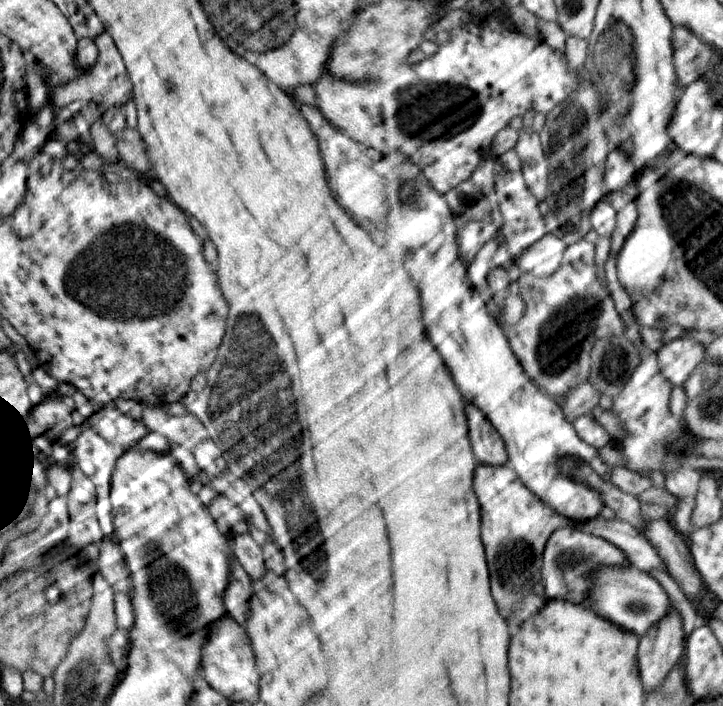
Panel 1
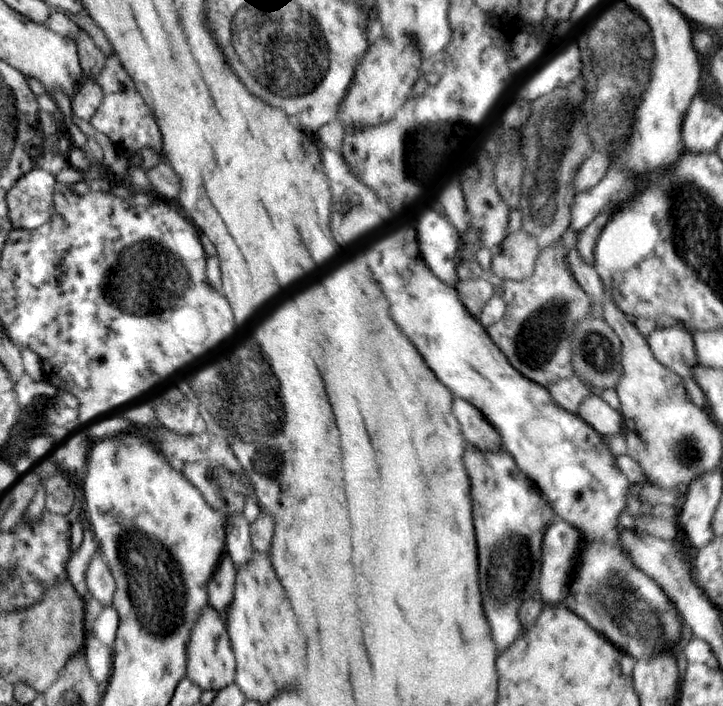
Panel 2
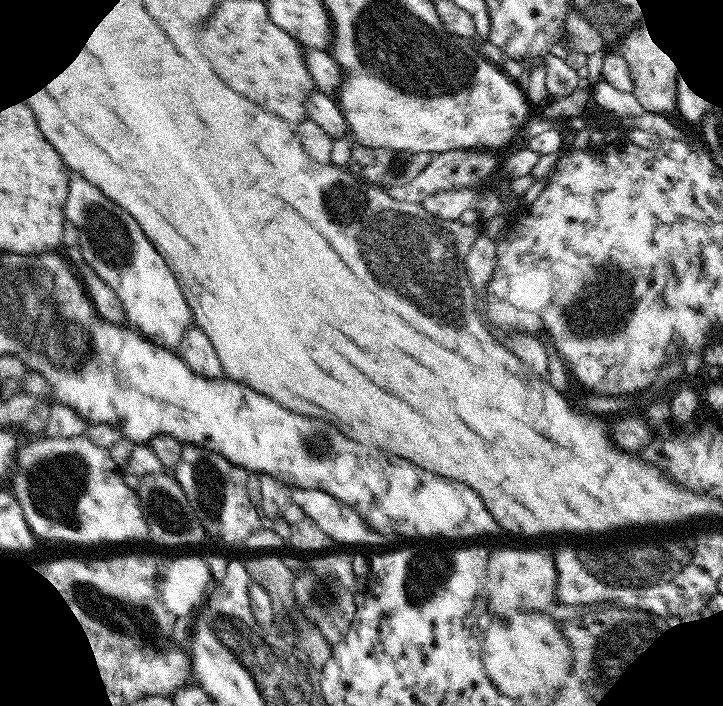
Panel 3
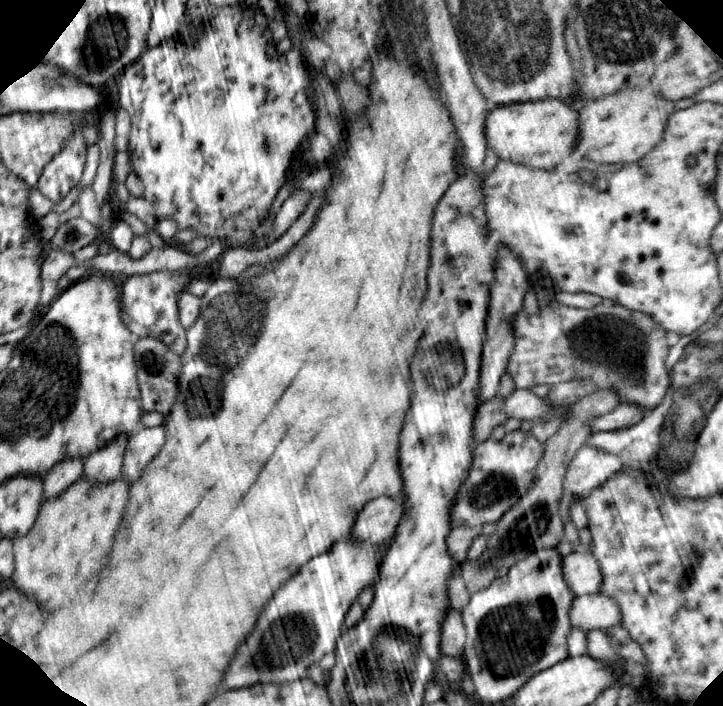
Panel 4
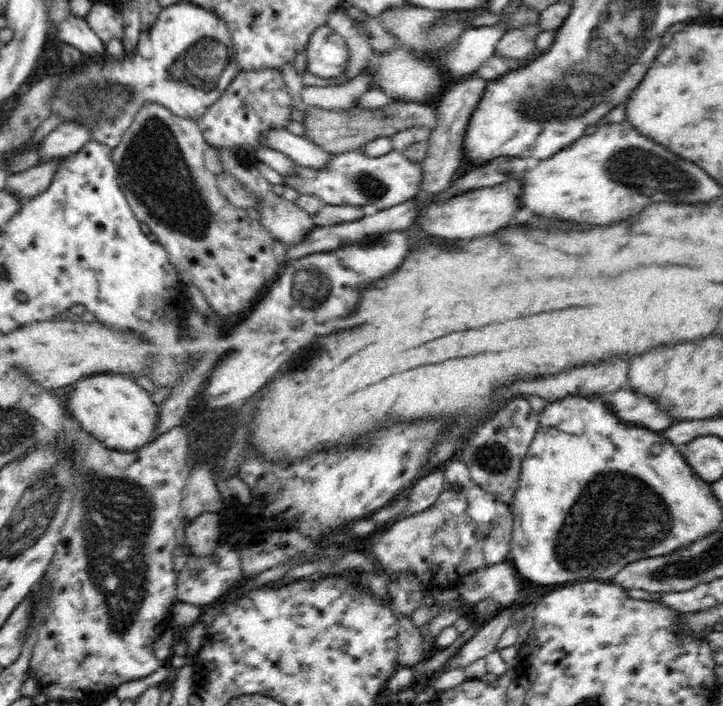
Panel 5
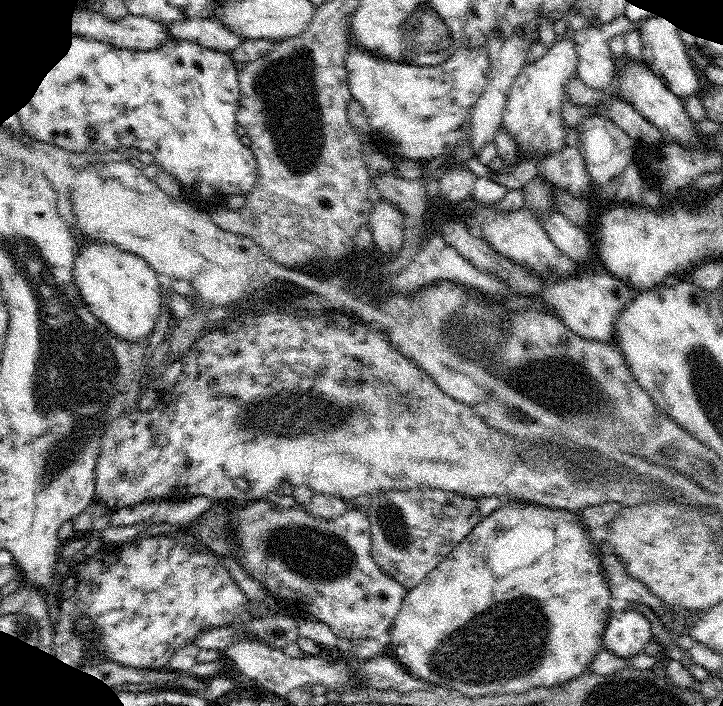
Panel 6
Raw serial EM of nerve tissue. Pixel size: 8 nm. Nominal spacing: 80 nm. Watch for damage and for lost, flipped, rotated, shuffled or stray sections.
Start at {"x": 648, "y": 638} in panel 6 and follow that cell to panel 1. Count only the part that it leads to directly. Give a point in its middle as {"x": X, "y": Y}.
{"x": 229, "y": 668}

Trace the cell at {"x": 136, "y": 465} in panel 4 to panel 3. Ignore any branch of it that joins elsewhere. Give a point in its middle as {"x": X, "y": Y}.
{"x": 319, "y": 144}

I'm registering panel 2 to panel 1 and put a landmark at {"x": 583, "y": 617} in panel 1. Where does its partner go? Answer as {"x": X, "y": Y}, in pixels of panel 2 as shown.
{"x": 576, "y": 625}

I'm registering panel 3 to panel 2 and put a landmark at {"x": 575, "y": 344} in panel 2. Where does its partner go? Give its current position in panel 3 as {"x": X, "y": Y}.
{"x": 184, "y": 512}

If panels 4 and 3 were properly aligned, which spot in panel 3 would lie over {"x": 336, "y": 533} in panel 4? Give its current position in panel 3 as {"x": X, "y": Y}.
{"x": 186, "y": 297}

